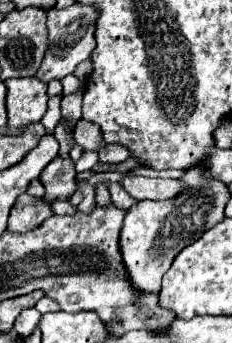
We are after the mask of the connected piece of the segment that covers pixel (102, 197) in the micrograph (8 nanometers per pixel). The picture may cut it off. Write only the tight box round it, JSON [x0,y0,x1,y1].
[95,183,112,206]

